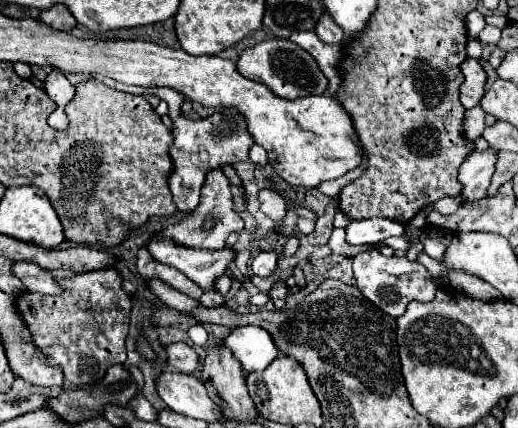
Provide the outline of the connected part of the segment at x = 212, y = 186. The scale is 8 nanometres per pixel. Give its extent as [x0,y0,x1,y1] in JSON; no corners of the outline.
[160,169,244,249]

